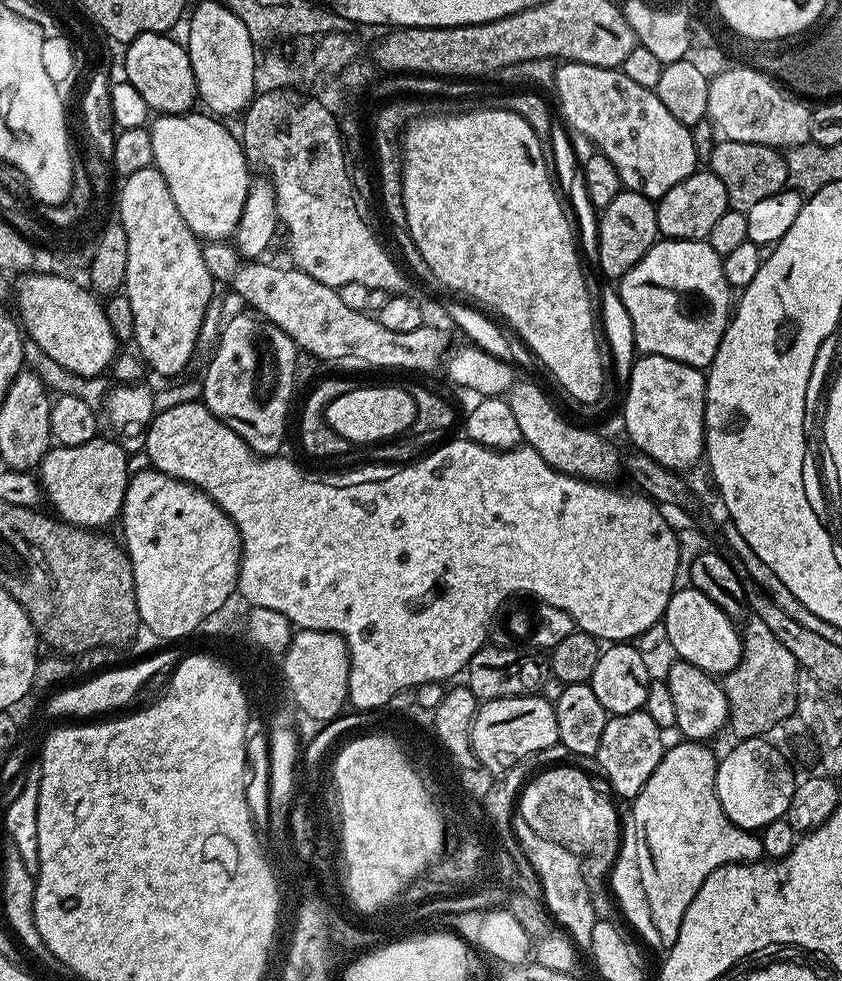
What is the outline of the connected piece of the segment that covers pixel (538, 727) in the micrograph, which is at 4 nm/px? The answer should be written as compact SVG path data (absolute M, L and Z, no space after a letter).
M544 694L496 696L491 699L477 707L472 723L472 755L477 761L504 760L507 756L518 761L560 744L556 705Z

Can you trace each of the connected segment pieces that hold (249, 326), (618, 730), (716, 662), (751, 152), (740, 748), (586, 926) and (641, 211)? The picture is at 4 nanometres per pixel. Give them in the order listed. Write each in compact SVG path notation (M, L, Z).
M251 311L248 312L234 317L229 324L227 321L223 325L220 339L216 341L216 347L207 361L208 373L203 373L202 376L202 403L223 424L230 426L230 430L238 433L255 452L259 452L261 456L270 456L281 451L280 443L284 440L284 427L288 424L288 407L292 404L292 384L297 383L298 349L296 343L281 328Z
M647 710L612 716L606 722L606 730L602 730L602 742L594 757L600 763L608 784L620 796L634 798L646 786L650 774L658 766L658 762L666 751L666 743L662 737L662 729L654 722Z
M691 586L677 587L664 611L662 629L679 659L698 666L717 678L731 674L744 656L744 642L737 621L731 620L706 594Z
M721 139L714 144L707 167L718 178L722 178L729 209L734 212L747 214L750 206L762 202L762 198L770 198L770 194L785 191L788 184L788 161L785 153L765 144Z
M744 738L719 757L716 765L716 793L718 802L739 828L763 830L775 819L785 817L795 794L798 776L792 773L783 751L768 738Z
M521 827L518 832L518 841L523 859L528 860L529 866L537 874L543 892L543 902L551 913L553 921L560 924L569 940L577 949L588 950L592 946L594 926L598 919L598 909L592 903L592 895L584 877L584 866L580 857L570 850L542 838L542 834L534 834L534 830Z
M622 190L614 198L614 202L610 202L610 206L599 213L594 259L600 263L601 270L612 282L619 281L651 250L659 236L656 204L642 194Z

